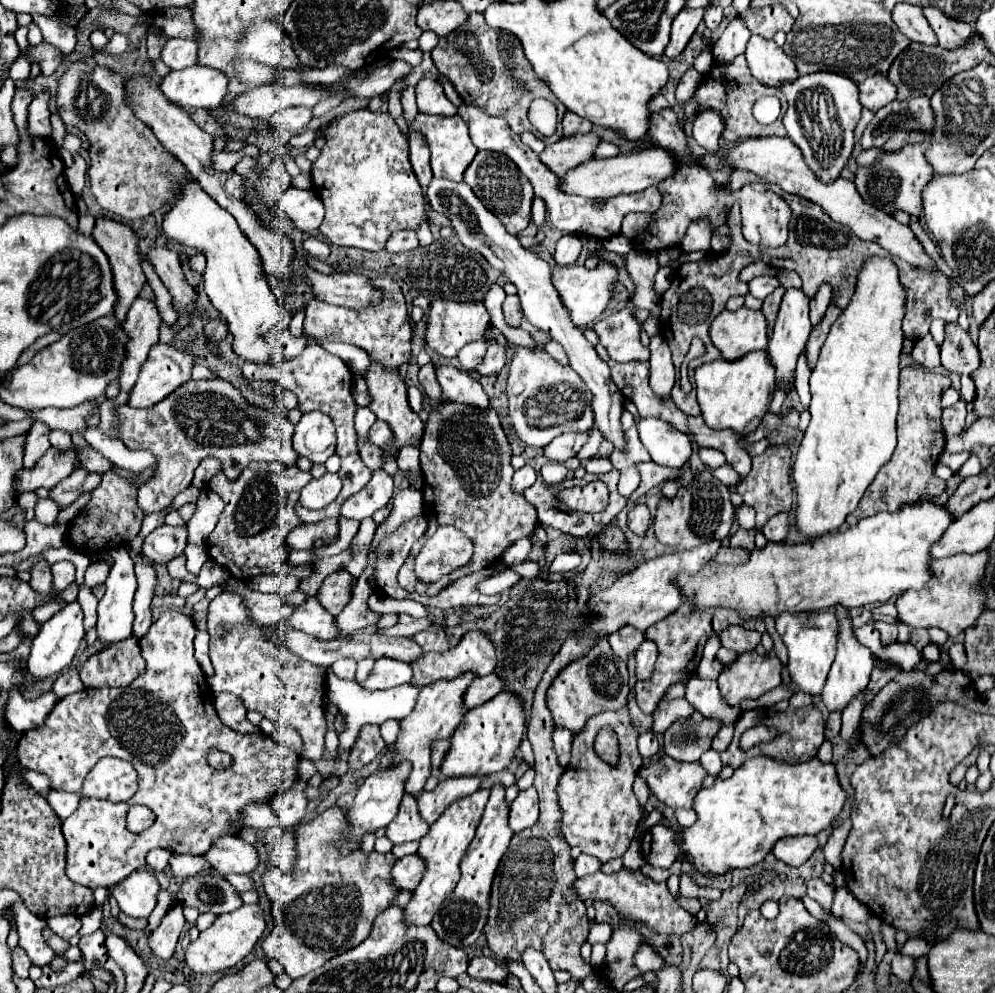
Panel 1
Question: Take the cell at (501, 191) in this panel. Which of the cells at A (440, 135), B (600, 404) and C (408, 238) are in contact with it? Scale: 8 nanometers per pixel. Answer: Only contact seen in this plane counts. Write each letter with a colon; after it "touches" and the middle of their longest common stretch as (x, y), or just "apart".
A: touches (468, 165)
B: touches (488, 209)
C: apart

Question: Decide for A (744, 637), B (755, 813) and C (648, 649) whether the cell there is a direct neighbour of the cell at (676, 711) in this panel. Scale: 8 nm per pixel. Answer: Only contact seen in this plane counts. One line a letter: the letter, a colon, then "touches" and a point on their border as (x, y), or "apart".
A: apart
B: apart
C: apart

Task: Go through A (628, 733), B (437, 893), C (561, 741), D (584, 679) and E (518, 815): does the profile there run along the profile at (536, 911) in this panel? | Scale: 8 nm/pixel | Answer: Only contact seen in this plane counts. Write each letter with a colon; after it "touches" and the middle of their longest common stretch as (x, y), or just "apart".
A: touches (560, 810)
B: apart
C: touches (555, 750)
D: touches (553, 680)
E: touches (538, 812)

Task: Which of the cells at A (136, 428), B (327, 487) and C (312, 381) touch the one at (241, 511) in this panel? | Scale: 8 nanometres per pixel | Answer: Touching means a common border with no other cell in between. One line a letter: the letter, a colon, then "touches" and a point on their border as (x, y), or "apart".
A: touches (241, 471)
B: touches (303, 487)
C: touches (298, 517)

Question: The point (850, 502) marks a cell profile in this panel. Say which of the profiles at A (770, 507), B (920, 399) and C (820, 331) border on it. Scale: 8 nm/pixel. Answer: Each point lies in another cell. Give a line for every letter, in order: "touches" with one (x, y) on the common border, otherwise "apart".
A: touches (790, 476)
B: touches (891, 454)
C: touches (825, 339)

